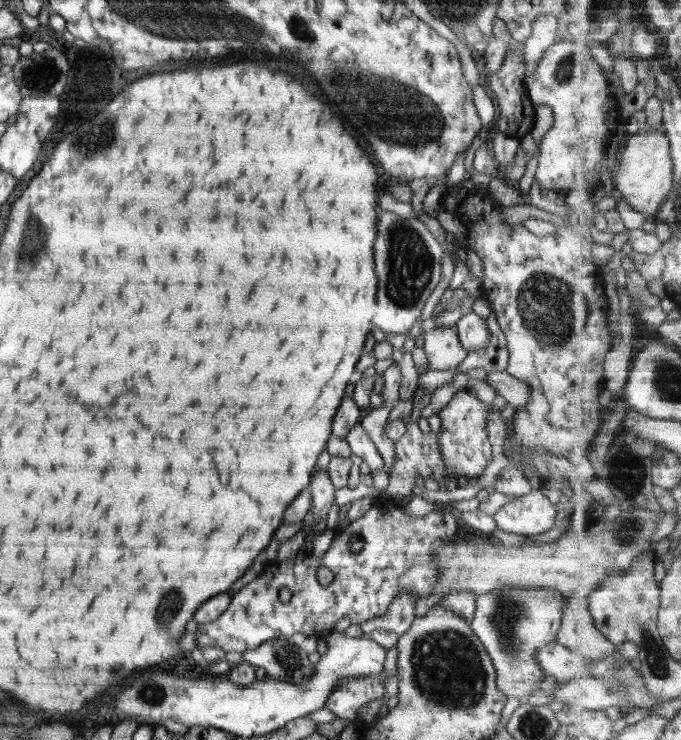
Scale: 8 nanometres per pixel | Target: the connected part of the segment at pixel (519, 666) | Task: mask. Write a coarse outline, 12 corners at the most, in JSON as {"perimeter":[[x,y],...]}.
{"perimeter":[[553,589],[476,596],[470,627],[496,684],[525,702],[566,606]]}

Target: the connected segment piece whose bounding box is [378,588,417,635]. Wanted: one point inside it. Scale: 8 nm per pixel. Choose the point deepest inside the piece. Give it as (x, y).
(401, 614)

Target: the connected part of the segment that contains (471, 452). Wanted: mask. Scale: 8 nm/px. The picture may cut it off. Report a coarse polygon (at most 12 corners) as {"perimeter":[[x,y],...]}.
{"perimeter":[[461,388],[437,414],[447,469],[476,480],[492,460],[489,406]]}

